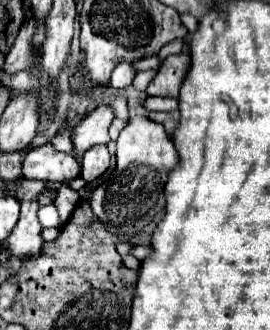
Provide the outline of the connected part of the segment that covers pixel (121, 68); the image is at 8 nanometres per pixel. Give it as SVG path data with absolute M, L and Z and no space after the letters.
M124 62L124 64L118 64L118 66L116 66L114 78L110 78L110 80L108 80L108 86L122 90L122 88L130 86L130 84L132 84L132 80L134 80L134 70L132 70L132 66L130 66L130 64L126 64L126 62Z

